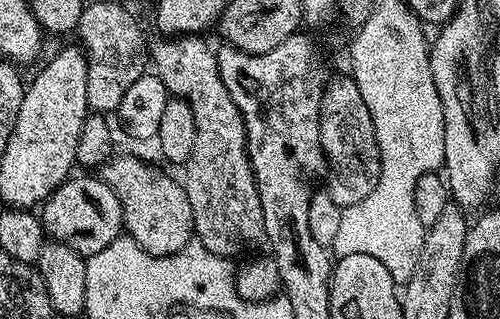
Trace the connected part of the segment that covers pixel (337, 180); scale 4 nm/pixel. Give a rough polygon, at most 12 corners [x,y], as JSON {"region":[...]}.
{"region":[[343,73],[322,94],[324,190],[343,209],[380,181],[372,113]]}

